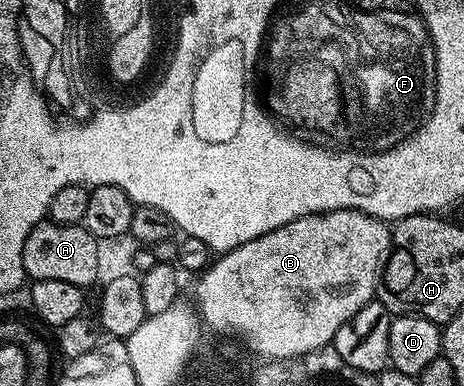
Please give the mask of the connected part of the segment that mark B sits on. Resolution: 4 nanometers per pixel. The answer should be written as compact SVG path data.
M325 210L323 214L308 214L242 244L237 250L221 253L217 257L220 259L196 286L200 314L212 325L209 327L213 331L247 335L247 345L253 351L256 349L261 359L315 354L335 339L342 324L349 322L367 302L377 297L391 253L392 232L381 219L360 210Z

